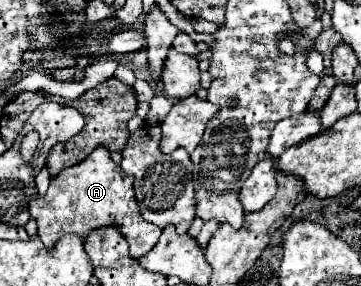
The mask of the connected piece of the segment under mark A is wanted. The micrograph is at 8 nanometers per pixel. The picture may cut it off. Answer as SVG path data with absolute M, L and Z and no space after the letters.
M98 146L80 164L64 168L58 176L52 178L48 192L34 198L28 206L32 218L38 222L38 236L44 246L52 248L66 234L78 234L86 238L90 230L114 224L122 228L122 234L130 244L132 258L140 258L150 252L150 248L154 248L154 244L158 242L162 230L142 220L132 182L134 178L122 172L122 168L110 158L110 152L104 146Z

